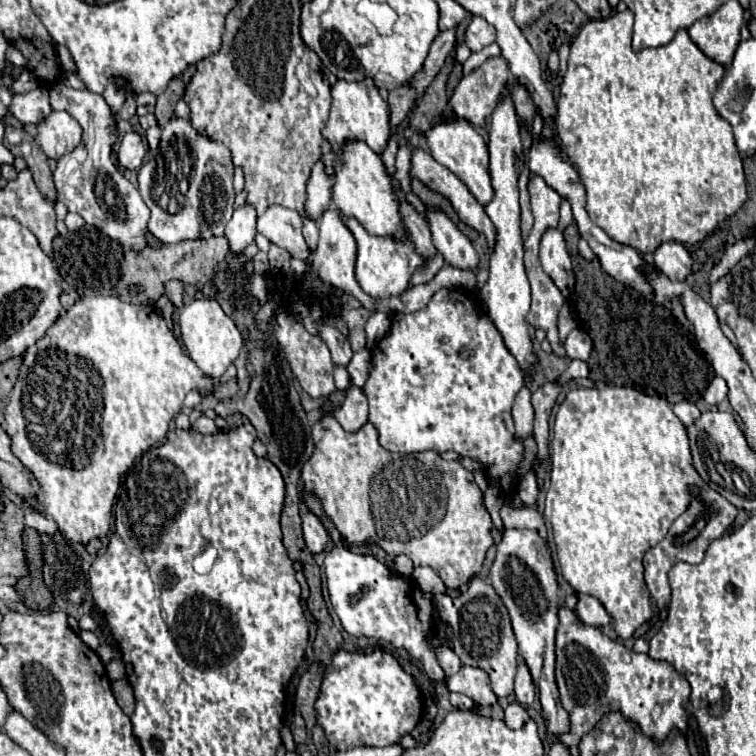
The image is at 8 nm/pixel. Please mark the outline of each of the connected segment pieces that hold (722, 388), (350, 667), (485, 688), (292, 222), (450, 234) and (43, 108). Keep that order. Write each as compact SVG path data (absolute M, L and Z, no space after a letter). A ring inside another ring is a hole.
M714 377L704 393L704 399L708 405L718 405L726 399L726 393L728 393L728 387L726 387L726 381L722 377Z
M338 651L338 655L334 655L330 667L322 677L320 697L316 701L316 719L322 725L330 747L338 751L346 751L358 745L394 745L400 741L402 735L410 733L416 727L416 723L422 719L422 713L422 693L416 687L416 681L386 651L374 651L370 655Z
M464 665L456 675L452 675L446 681L446 685L450 691L468 695L480 707L490 707L496 701L496 695L490 691L488 673L482 671L480 667Z
M270 205L264 215L258 217L258 231L278 247L286 249L292 257L302 261L308 259L310 249L302 237L302 217L298 211Z
M426 207L426 221L432 233L434 247L444 255L444 261L458 269L476 269L478 253L472 241L452 223L452 219L436 207Z
M38 87L26 95L16 95L10 105L10 113L24 125L32 127L38 125L42 119L46 119L52 113L50 101L48 101L48 89Z

